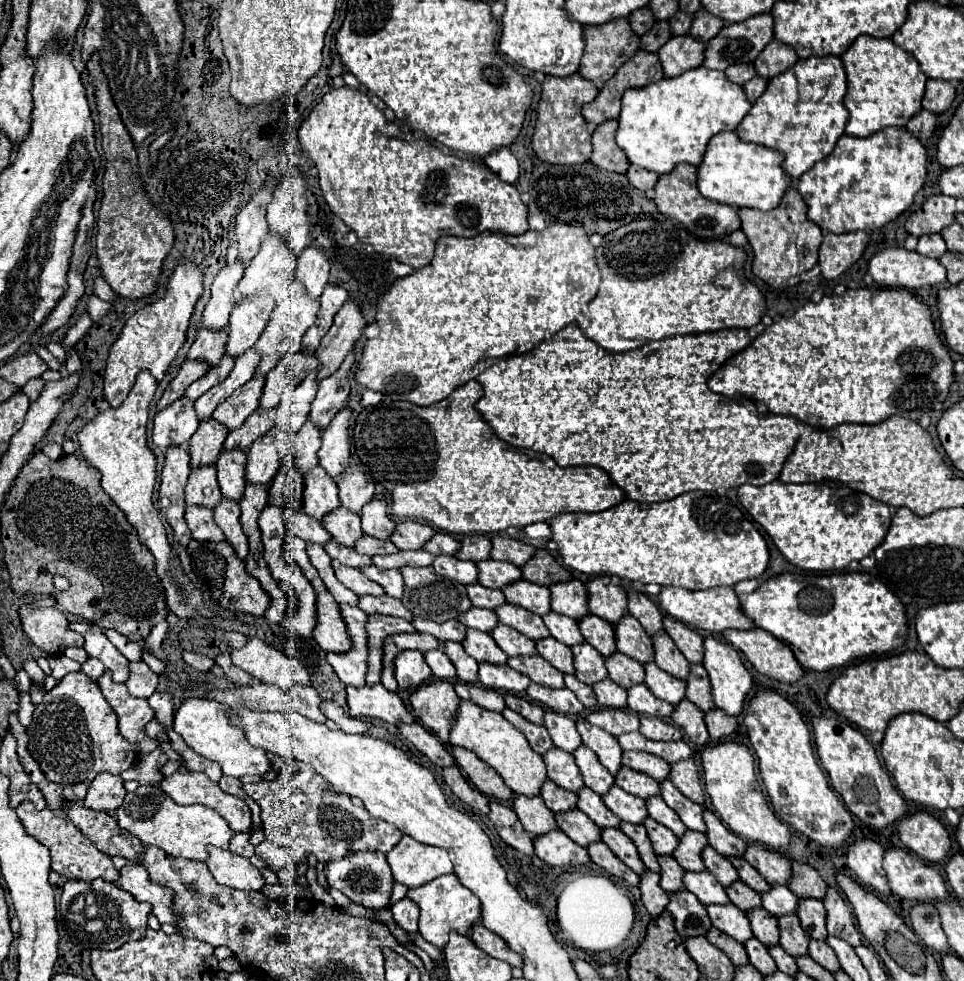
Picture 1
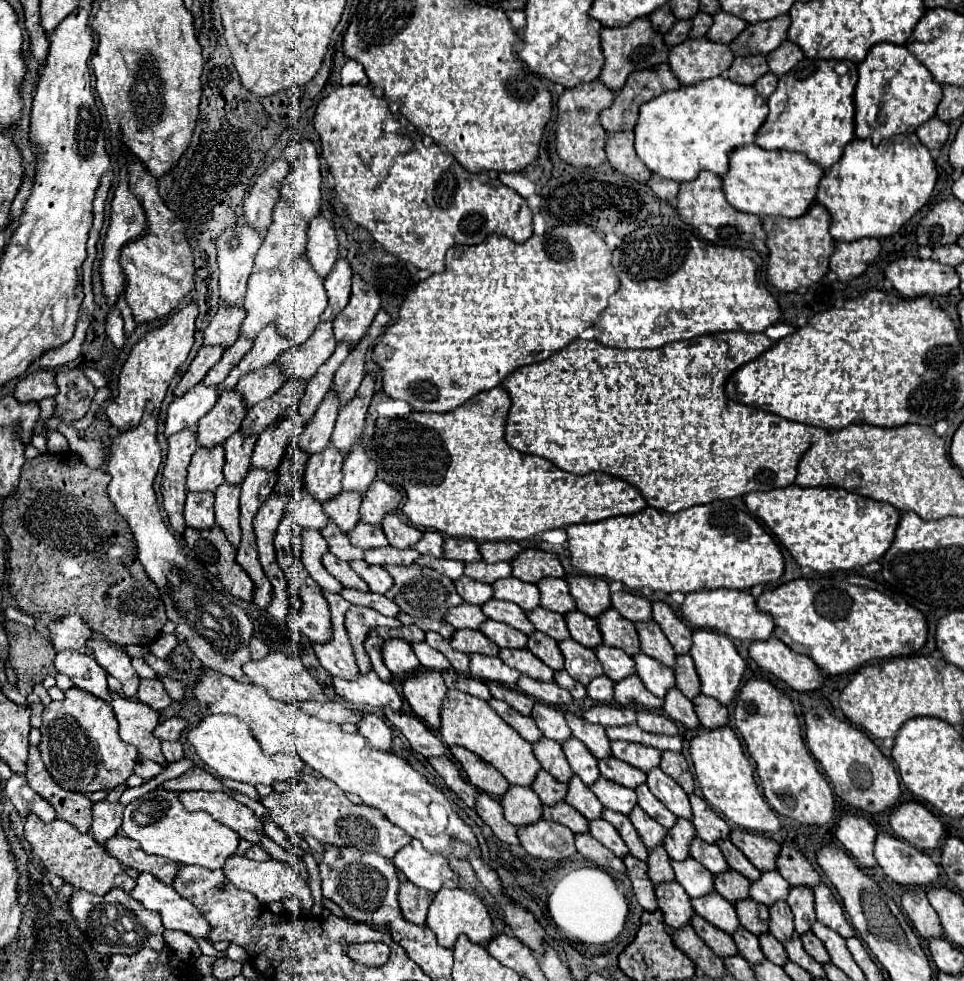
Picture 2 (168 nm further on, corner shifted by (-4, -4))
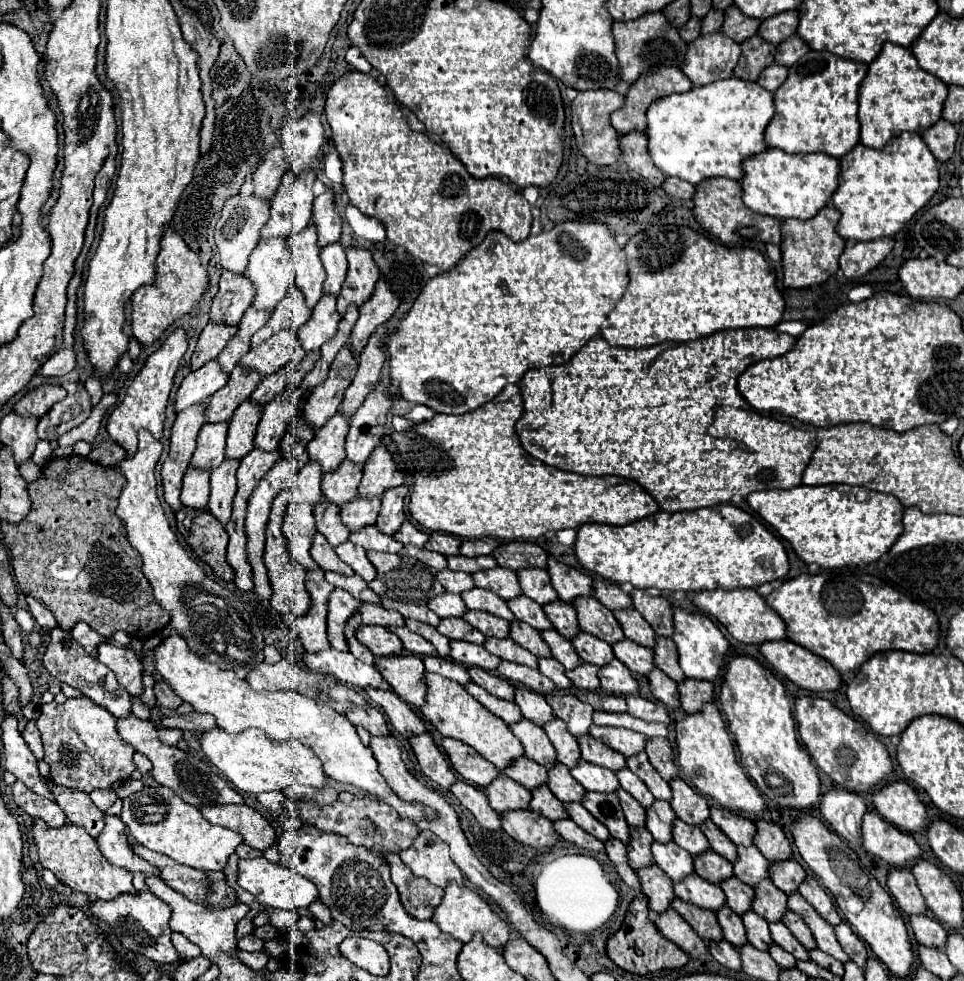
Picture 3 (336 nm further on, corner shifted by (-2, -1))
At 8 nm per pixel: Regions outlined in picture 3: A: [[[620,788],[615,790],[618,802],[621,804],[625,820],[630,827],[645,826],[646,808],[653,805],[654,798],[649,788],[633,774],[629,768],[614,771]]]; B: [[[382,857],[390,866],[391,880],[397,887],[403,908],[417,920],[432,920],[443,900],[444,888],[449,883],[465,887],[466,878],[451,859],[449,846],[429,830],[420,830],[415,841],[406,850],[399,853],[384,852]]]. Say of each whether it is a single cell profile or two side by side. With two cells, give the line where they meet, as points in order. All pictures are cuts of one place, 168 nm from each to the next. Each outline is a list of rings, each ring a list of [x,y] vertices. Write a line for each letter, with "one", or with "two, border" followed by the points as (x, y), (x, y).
A: two, border (620, 788), (622, 787), (645, 808)
B: two, border (398, 853), (400, 859), (413, 872), (425, 877), (443, 889)

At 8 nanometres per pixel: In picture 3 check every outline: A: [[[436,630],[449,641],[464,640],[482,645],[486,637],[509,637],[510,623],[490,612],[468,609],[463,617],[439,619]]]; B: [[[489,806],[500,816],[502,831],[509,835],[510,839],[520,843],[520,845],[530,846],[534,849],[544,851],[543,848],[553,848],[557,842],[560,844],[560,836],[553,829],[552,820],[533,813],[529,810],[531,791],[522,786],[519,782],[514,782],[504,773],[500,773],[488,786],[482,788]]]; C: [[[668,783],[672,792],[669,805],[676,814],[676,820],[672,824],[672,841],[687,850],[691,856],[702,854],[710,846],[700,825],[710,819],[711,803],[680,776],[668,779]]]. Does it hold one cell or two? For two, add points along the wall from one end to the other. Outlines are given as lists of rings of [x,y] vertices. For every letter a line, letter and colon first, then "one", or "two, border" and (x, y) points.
A: two, border (461, 617), (474, 627), (486, 636)
B: two, border (527, 809), (507, 809), (499, 814)
C: two, border (676, 818), (678, 817), (688, 823), (699, 826)

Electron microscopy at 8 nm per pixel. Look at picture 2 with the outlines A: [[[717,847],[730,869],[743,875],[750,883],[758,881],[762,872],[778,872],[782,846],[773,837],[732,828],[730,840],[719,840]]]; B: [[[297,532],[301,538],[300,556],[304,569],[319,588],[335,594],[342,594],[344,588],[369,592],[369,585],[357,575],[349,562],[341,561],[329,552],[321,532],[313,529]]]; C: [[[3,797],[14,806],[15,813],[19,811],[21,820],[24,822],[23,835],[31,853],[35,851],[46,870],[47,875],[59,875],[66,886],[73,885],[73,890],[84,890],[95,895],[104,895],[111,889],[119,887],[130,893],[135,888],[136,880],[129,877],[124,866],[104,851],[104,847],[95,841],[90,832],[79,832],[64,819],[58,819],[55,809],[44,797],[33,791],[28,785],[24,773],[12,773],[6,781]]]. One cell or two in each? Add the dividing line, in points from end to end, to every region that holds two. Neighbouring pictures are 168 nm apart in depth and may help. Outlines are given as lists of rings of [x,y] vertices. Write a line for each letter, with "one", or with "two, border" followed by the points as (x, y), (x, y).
A: two, border (729, 840), (745, 856), (762, 871)
B: two, border (328, 551), (321, 559), (322, 565), (343, 588)
C: two, border (56, 818), (50, 821), (43, 821), (36, 814), (31, 813), (22, 819)

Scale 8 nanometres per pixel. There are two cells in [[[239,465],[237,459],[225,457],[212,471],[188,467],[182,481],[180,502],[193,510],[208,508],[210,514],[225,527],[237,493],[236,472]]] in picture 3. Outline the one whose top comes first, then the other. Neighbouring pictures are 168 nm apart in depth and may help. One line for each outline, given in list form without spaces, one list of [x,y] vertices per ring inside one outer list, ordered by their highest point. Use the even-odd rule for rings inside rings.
[[[225,457],[225,460],[212,470],[210,475],[208,509],[224,527],[231,517],[233,497],[237,493],[236,472],[239,465],[240,461],[237,459]]]
[[[188,467],[183,481],[180,502],[187,508],[203,510],[208,508],[211,471]]]

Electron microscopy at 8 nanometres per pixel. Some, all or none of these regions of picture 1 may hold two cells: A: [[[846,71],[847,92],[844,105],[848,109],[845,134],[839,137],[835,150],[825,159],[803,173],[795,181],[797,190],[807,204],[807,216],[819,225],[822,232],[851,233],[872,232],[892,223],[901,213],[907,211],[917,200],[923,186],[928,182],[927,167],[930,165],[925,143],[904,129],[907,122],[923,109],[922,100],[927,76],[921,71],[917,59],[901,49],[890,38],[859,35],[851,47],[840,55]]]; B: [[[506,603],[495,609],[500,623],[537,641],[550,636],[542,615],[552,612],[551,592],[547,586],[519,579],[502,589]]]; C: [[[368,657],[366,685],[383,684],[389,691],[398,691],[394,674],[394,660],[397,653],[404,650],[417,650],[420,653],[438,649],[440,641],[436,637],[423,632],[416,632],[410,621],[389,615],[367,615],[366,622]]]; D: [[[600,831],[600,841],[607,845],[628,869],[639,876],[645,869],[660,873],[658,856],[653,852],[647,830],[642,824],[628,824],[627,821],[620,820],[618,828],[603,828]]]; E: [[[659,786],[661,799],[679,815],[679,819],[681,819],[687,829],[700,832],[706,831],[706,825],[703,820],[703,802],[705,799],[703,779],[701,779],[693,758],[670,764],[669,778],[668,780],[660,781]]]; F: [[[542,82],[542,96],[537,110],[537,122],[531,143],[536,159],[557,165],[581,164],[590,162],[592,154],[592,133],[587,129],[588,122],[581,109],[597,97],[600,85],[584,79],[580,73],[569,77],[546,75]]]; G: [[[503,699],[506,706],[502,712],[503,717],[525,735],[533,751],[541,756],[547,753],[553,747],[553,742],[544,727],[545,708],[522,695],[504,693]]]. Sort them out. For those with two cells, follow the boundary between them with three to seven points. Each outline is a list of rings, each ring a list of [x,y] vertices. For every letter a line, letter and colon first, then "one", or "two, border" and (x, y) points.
A: two, border (904, 127), (886, 126), (866, 136), (845, 134)
B: two, border (506, 602), (518, 604), (541, 616)
C: two, border (415, 632), (397, 632), (388, 635), (382, 641), (380, 683)
D: two, border (617, 828), (634, 844), (636, 852), (646, 868)
E: two, border (668, 780), (694, 802), (703, 805)
F: one
G: two, border (506, 707), (508, 706), (534, 723), (543, 725)

